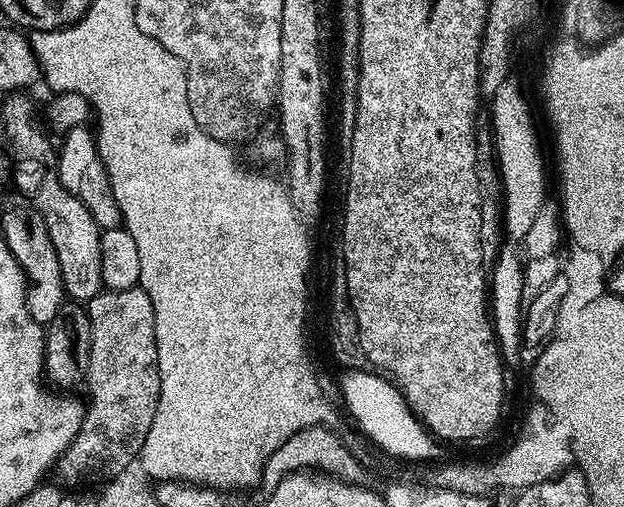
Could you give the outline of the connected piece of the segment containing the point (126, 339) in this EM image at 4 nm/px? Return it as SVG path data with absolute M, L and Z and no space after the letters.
M140 285L126 290L102 289L87 303L91 322L89 341L89 402L84 403L85 415L79 424L75 440L61 454L55 467L56 481L71 486L85 488L88 482L104 484L119 473L134 465L141 453L151 420L155 420L159 400L159 368L157 367L157 341L155 340L155 308L151 308L151 296Z

